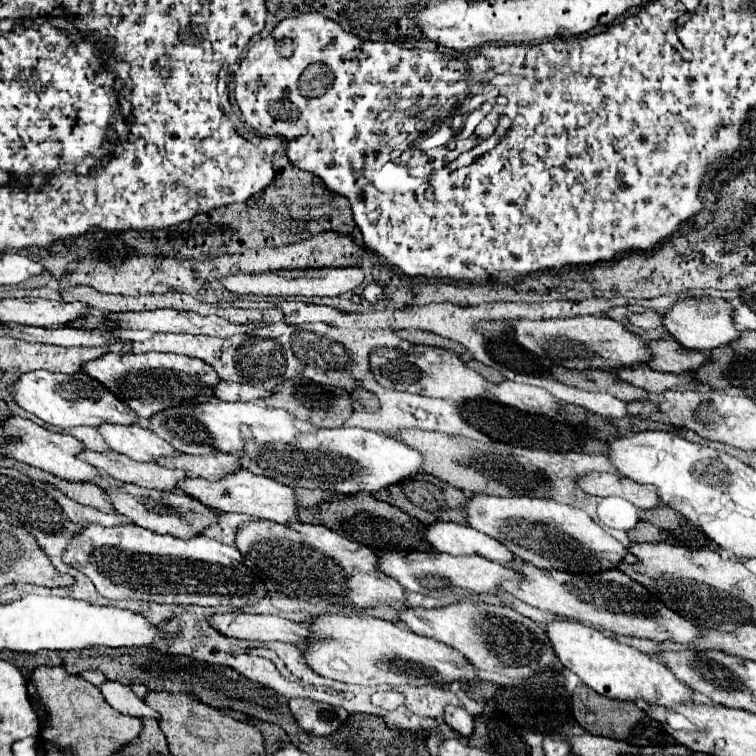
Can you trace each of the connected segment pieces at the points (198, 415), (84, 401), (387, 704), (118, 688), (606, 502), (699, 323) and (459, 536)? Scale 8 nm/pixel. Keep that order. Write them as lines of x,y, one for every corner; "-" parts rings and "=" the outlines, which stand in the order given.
209,401
201,405
181,405
173,409
165,409
165,413
153,415
149,419
149,429
169,441
179,453
187,455
213,455
213,453
241,453
245,451
245,439
241,437
241,429
247,427
251,439
259,445
283,441
287,445
295,443
299,429
295,427
295,417
285,409
267,407
263,401
255,403
225,403
225,401
=
31,371
21,375
21,379
13,385
13,395
15,395
15,401
25,411
65,431
79,425
99,427
105,423
111,423
111,425
139,423
139,417
133,409
129,409
121,399
113,397
113,393
105,385
101,385
87,373
65,375
65,373
49,373
49,371
=
379,691
371,695
371,703
377,707
383,707
385,711
395,711
399,705
403,705
405,697
397,691
=
107,681
101,685
101,693
105,697
105,701
117,709
119,713
123,715
129,715
129,717
141,717
141,719
155,719
159,721
159,715
147,707
145,701
141,701
133,691
131,687
123,685
123,683
117,683
117,681
=
605,497
599,501
597,515
603,525
611,529
623,529
629,531
633,525
639,523
639,509
625,499
619,497
=
689,297
677,301
673,309
663,317
665,329
687,349
693,351
711,351
721,345
729,345
741,337
741,331
733,321
733,305
725,299
713,297
=
437,521
427,529
425,535
425,539
441,553
471,557
479,555
503,565
511,565
515,561
515,555
505,545
469,525

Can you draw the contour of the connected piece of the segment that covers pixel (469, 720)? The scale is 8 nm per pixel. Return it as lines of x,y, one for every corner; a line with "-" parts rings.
445,707
445,723
461,737
473,735
473,717
463,707

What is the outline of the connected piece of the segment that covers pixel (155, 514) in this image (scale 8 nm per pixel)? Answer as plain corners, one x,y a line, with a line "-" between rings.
123,485
119,489
109,489
107,497
109,501
113,501
113,507
117,509
117,513
129,517
139,527
149,529
159,535
171,535
177,539
197,537
211,523
219,521
219,515
215,513
215,509
203,505
201,501
185,493
167,493
167,491
157,491
157,489
143,489
137,485

